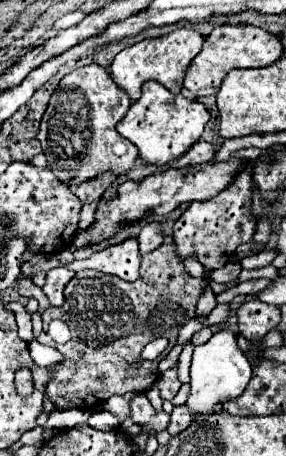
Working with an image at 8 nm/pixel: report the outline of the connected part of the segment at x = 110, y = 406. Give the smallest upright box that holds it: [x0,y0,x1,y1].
[102,392,137,425]

